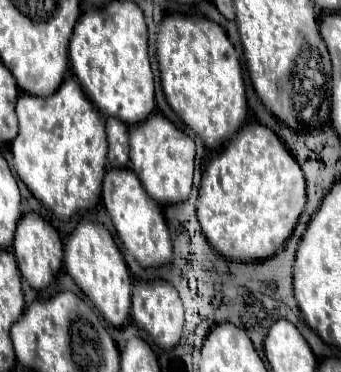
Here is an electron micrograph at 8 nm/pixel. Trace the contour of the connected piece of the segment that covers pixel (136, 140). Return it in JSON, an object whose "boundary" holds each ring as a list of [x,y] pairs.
{"boundary":[[[152,114],[146,122],[130,128],[130,168],[138,174],[144,190],[158,204],[184,202],[190,196],[194,172],[194,142],[162,114]]]}

